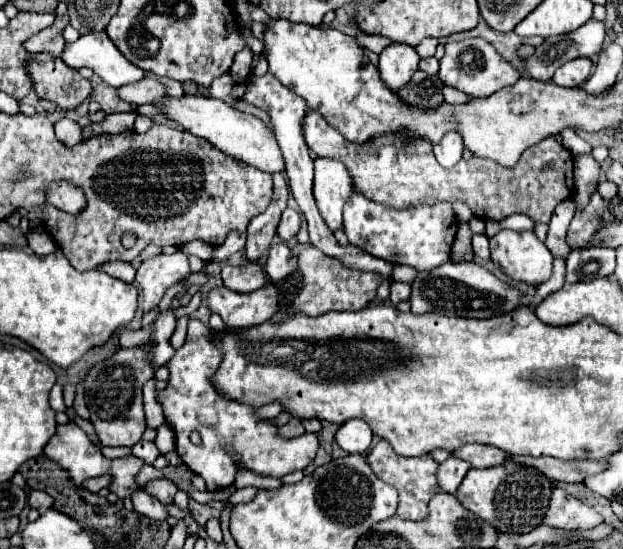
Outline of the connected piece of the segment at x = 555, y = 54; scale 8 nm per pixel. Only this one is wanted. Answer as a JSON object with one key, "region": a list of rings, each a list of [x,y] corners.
{"region":[[[589,19],[585,25],[571,33],[545,39],[543,45],[537,47],[535,55],[527,57],[525,61],[527,71],[533,79],[549,81],[557,67],[561,67],[563,63],[577,57],[597,55],[601,51],[603,39],[605,39],[603,23],[597,19]]]}

